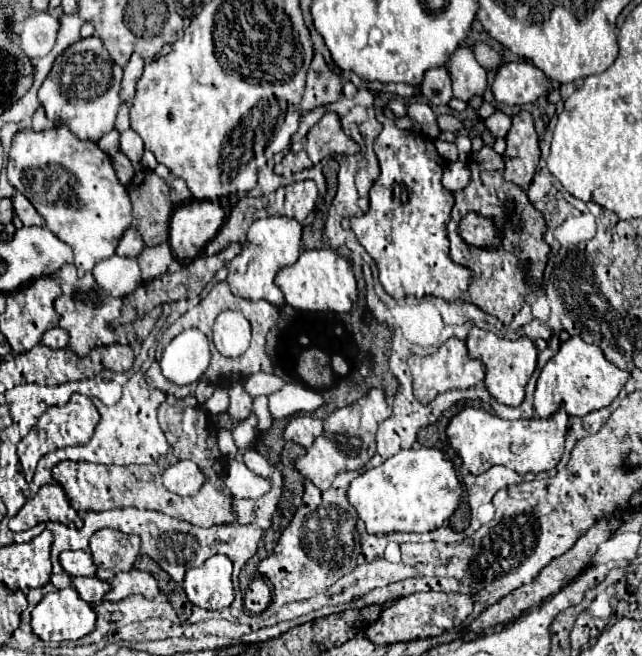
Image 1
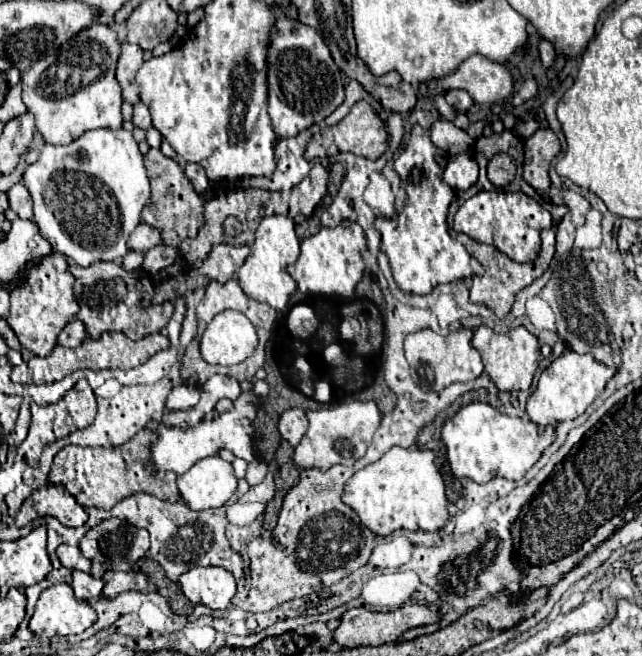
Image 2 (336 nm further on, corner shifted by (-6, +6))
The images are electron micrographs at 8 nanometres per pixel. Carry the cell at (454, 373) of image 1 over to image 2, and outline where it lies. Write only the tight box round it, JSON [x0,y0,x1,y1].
[404,329,484,391]

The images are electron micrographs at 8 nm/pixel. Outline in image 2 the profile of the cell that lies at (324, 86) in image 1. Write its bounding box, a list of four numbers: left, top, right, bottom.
[268,17,344,137]

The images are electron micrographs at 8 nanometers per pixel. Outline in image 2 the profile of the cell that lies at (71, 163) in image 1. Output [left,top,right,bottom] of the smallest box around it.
[24,129,150,267]

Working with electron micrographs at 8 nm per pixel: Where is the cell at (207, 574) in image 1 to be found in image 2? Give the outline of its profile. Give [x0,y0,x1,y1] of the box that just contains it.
[180,567,236,609]

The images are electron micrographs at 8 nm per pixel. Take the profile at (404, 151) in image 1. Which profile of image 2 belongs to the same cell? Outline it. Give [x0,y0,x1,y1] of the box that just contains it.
[374,123,484,295]

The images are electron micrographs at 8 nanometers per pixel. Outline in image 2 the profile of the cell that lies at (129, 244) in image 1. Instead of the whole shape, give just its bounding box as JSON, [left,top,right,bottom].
[128,223,160,253]

